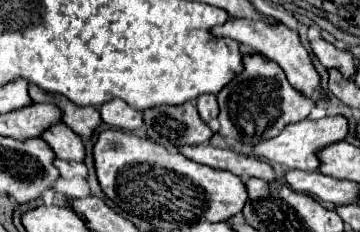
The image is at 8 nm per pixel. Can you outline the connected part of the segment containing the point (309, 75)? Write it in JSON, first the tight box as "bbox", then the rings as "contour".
{"bbox":[212,19,326,101],"contour":[[[228,19],[224,25],[214,27],[212,35],[230,37],[230,39],[242,43],[240,44],[240,51],[243,55],[252,54],[253,51],[256,51],[258,55],[264,55],[264,57],[276,61],[284,69],[284,73],[288,77],[288,83],[296,91],[304,93],[306,97],[310,97],[314,101],[326,97],[326,93],[320,87],[320,75],[318,75],[316,67],[312,65],[312,59],[310,59],[308,51],[302,47],[298,33],[288,29],[286,25],[268,25],[264,21],[246,21],[246,19]]]}

